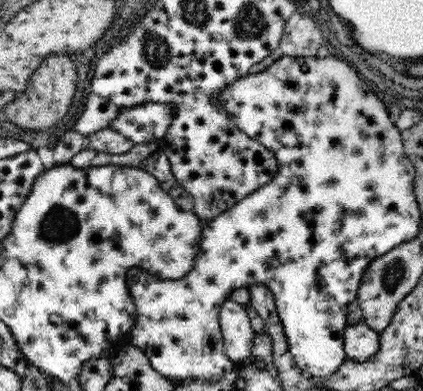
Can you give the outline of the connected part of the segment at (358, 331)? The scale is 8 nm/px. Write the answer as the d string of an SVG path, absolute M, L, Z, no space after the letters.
M366 323L348 325L344 329L344 349L350 361L364 363L378 355L380 349L380 333L370 329Z

